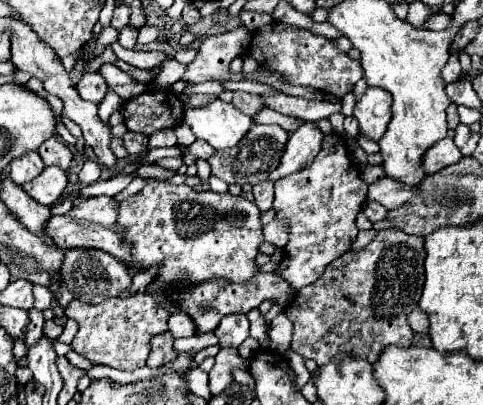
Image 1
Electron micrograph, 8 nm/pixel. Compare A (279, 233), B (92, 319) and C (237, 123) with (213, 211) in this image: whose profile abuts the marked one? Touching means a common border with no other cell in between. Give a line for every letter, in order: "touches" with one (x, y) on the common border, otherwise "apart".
A: touches (262, 232)
B: touches (159, 302)
C: apart

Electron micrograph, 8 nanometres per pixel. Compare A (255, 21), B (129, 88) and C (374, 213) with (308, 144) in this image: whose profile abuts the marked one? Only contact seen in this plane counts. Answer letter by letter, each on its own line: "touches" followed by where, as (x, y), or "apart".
A: apart
B: apart
C: apart

